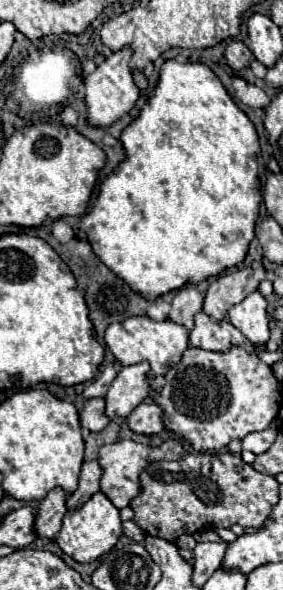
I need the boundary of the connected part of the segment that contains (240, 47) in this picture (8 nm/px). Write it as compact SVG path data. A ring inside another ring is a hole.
M229 42L227 44L227 50L225 50L225 58L227 58L227 64L231 70L243 70L243 68L249 68L251 60L253 60L253 54L251 50L243 44L243 42Z

